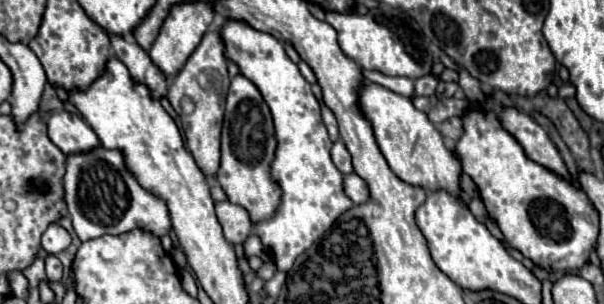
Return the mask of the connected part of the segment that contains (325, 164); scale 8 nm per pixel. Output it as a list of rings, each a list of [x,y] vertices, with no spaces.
[[[241,21],[223,23],[221,37],[223,37],[225,49],[227,49],[227,57],[233,59],[239,65],[241,73],[257,85],[257,89],[261,91],[261,95],[263,95],[263,99],[269,105],[271,115],[273,115],[277,151],[275,151],[275,157],[273,157],[273,163],[271,163],[271,177],[277,181],[277,185],[281,189],[281,203],[279,203],[273,217],[253,223],[253,229],[255,229],[257,237],[261,239],[261,243],[265,245],[265,249],[269,249],[277,269],[279,271],[289,271],[291,265],[295,263],[295,259],[305,249],[309,249],[333,225],[333,221],[341,213],[345,213],[347,209],[353,207],[353,201],[343,191],[343,173],[331,161],[333,143],[331,143],[331,139],[327,135],[327,129],[321,121],[319,101],[315,99],[315,95],[311,91],[311,85],[301,75],[297,65],[287,57],[283,45],[273,35],[261,33],[261,31],[249,27],[247,23],[241,23]]]

